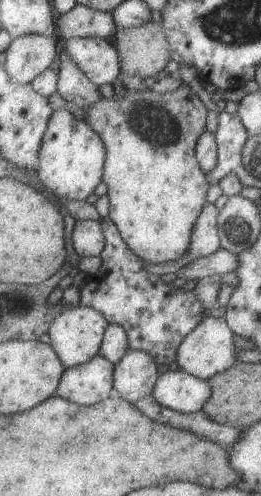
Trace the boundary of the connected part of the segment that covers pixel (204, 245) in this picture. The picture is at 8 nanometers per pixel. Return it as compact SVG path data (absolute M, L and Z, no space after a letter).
M208 202L201 211L197 224L194 226L193 243L190 244L189 250L180 259L170 263L147 263L146 268L148 271L158 275L169 274L169 272L174 272L175 270L181 271L189 263L211 256L221 249L222 240L218 231L219 217L219 208L214 203Z

